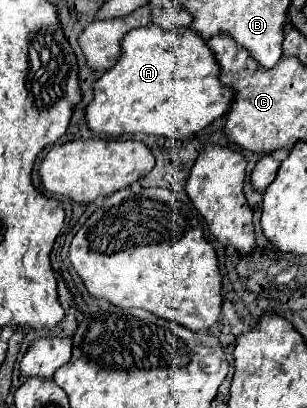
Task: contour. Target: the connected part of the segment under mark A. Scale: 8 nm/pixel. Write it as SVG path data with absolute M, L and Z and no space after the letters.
M156 24L140 26L124 34L120 48L120 58L94 82L94 98L84 108L86 124L94 134L126 136L142 132L168 138L186 138L206 128L212 120L220 118L228 110L232 102L232 92L224 88L218 80L220 66L206 42L190 28L164 30Z

